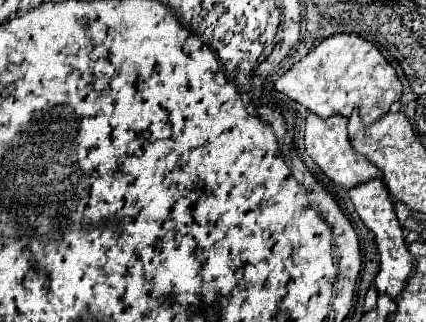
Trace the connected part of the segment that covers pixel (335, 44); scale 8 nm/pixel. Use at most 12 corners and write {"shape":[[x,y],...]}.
{"shape":[[357,34],[325,38],[275,82],[321,118],[371,124],[401,98]]}

